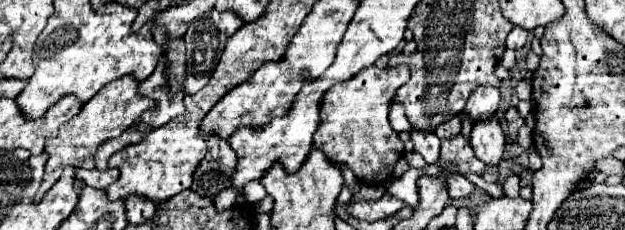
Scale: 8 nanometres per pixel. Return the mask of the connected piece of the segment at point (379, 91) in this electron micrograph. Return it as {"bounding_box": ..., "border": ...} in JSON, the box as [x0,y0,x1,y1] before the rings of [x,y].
{"bounding_box":[314,65,410,185],"border":[[[406,65],[398,67],[370,67],[360,71],[354,79],[334,85],[322,99],[320,127],[314,133],[314,143],[326,153],[330,161],[348,165],[362,183],[384,185],[392,177],[394,163],[404,153],[404,143],[388,123],[392,97],[410,79]]]}

